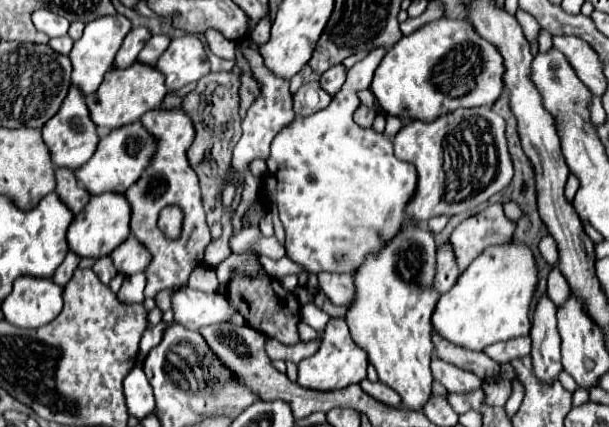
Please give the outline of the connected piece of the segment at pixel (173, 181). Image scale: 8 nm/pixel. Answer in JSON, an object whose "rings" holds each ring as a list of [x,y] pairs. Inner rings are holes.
{"rings":[[[156,109],[142,115],[140,121],[146,127],[146,131],[150,131],[154,139],[158,139],[158,151],[154,151],[154,159],[150,159],[150,167],[146,167],[146,171],[142,173],[142,179],[138,179],[134,187],[128,187],[124,197],[132,211],[130,231],[152,255],[152,261],[144,271],[148,279],[144,297],[156,297],[156,293],[160,293],[162,289],[186,285],[190,273],[202,263],[204,247],[212,241],[212,237],[210,237],[210,229],[206,225],[206,215],[200,201],[198,177],[186,161],[186,149],[192,145],[192,139],[194,139],[194,127],[190,117],[180,109],[170,109],[170,111]],[[166,205],[178,205],[182,207],[186,215],[186,227],[182,229],[180,241],[166,239],[156,225],[158,213]]]}

